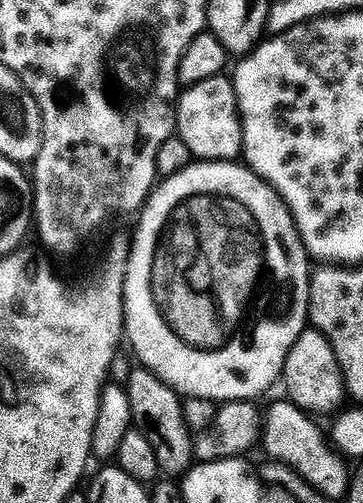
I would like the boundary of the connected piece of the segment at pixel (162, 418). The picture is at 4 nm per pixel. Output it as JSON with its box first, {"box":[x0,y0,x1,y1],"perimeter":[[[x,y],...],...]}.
{"box":[126,367,194,479],"perimeter":[[[136,367],[126,380],[132,424],[146,439],[150,439],[150,447],[154,447],[154,455],[158,455],[161,474],[172,479],[183,478],[194,464],[194,439],[190,434],[184,418],[184,401],[181,394],[172,389],[156,373],[149,369]]]}

